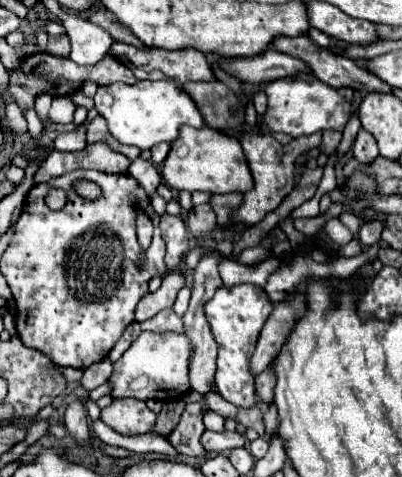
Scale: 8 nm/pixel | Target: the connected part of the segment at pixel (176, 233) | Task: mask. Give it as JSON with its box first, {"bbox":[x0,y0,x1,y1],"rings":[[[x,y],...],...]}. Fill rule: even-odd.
{"bbox":[161,215,187,269],"rings":[[[161,215],[161,233],[163,233],[163,241],[167,243],[167,255],[165,255],[165,263],[167,269],[175,269],[179,267],[179,263],[183,261],[185,253],[187,253],[187,229],[183,219],[177,215]]]}

